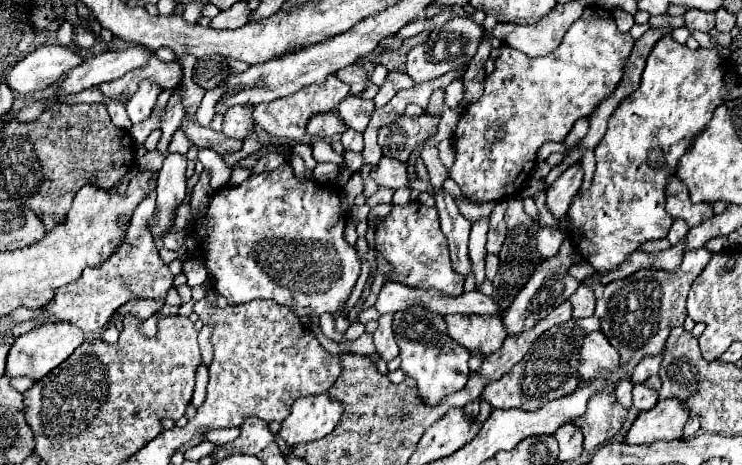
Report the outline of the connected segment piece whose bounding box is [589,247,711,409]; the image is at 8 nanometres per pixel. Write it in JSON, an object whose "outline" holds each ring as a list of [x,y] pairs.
{"outline":[[[701,247],[701,249],[685,251],[683,263],[675,271],[641,269],[641,271],[629,275],[627,279],[613,281],[609,285],[589,283],[597,297],[595,317],[601,321],[601,333],[619,351],[621,365],[627,369],[627,377],[617,383],[617,401],[625,409],[631,409],[633,383],[629,377],[631,377],[635,365],[643,357],[659,355],[665,347],[669,331],[673,327],[683,327],[683,321],[687,319],[685,301],[687,301],[689,287],[695,281],[695,277],[705,269],[709,259],[711,259],[711,253]]]}

